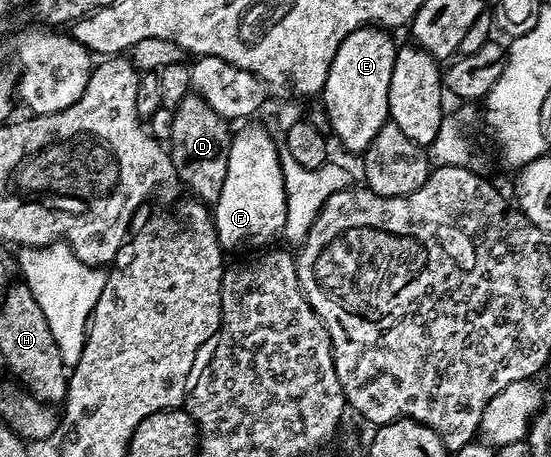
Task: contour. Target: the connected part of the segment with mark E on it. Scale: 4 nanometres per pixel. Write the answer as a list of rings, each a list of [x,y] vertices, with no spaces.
[[[361,26],[342,41],[340,48],[336,48],[332,68],[328,68],[328,80],[320,101],[335,136],[346,150],[367,150],[376,132],[380,132],[390,117],[388,84],[392,84],[392,64],[398,55],[398,46],[390,39],[390,34],[386,28]]]

